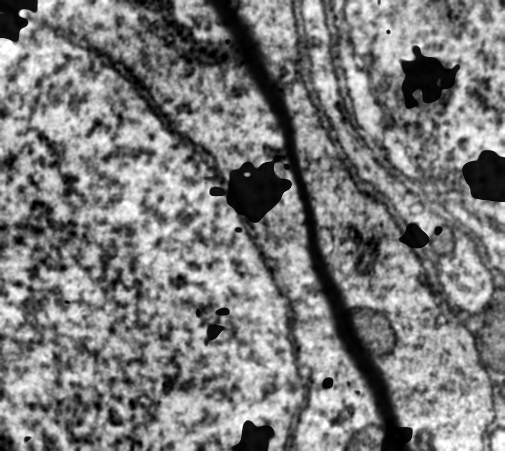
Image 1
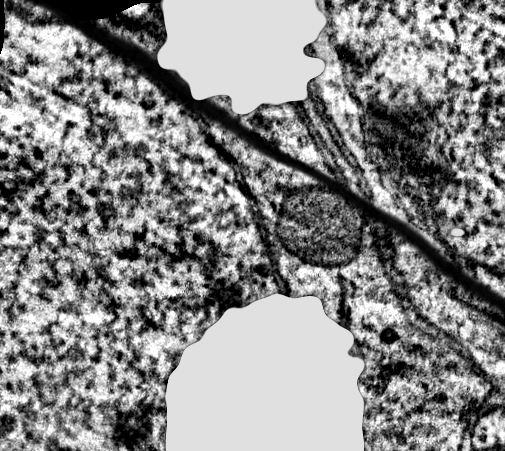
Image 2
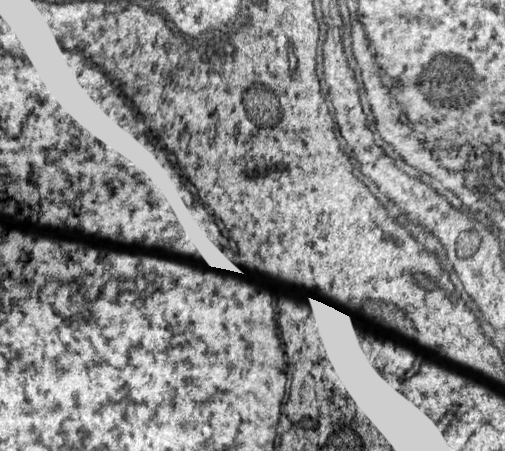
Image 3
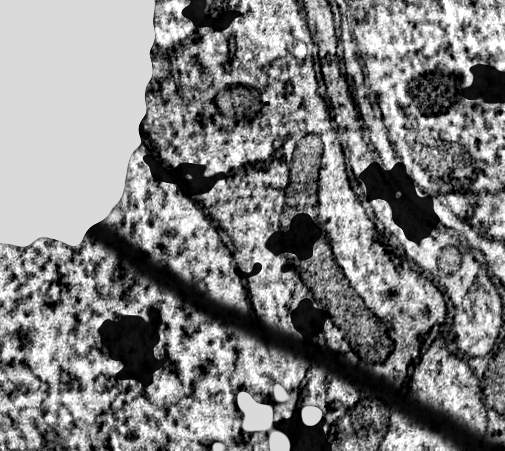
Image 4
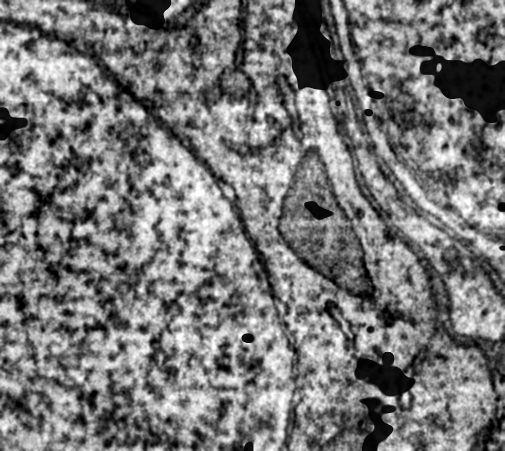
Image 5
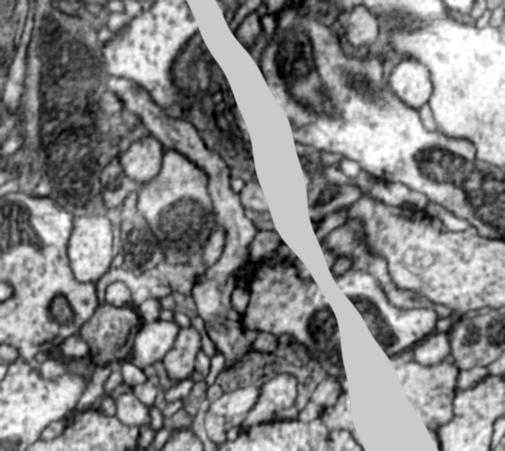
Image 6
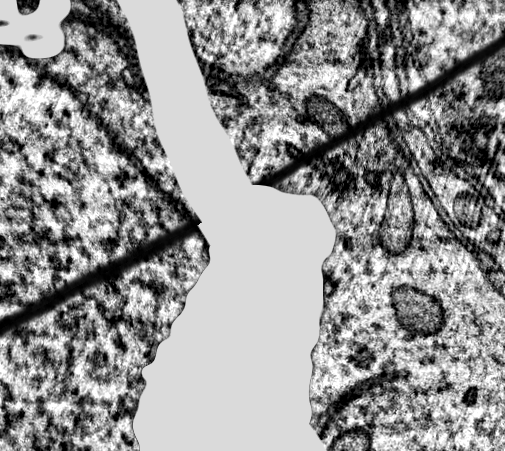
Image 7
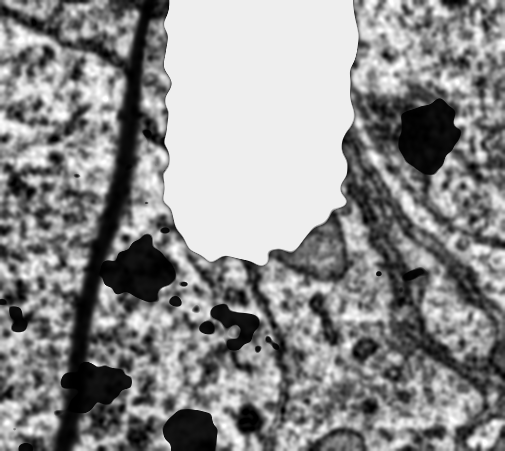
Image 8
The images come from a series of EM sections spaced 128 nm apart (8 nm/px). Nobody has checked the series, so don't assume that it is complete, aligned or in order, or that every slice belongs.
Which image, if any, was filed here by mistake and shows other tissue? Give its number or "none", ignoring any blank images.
6

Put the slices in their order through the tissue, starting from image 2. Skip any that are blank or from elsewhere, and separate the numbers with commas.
2, 8, 5, 4, 3, 1, 7

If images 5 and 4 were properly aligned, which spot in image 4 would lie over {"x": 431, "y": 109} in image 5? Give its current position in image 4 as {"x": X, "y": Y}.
{"x": 428, "y": 115}

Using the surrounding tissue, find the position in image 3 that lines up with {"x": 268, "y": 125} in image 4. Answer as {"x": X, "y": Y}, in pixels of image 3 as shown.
{"x": 272, "y": 124}

